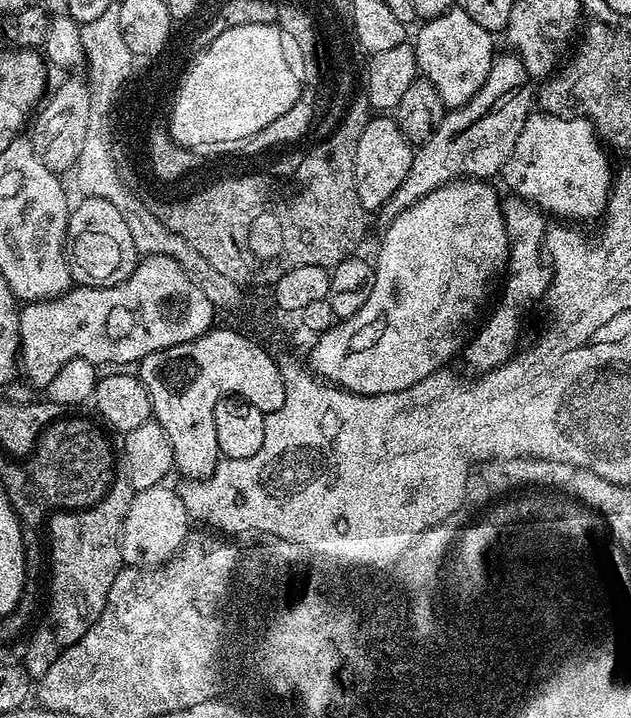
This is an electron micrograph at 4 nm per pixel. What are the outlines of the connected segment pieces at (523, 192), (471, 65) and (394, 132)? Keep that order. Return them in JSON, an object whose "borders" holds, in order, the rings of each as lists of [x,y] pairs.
{"borders":[[[[533,111],[514,142],[514,150],[504,163],[502,177],[509,193],[521,196],[535,204],[549,217],[561,216],[564,220],[592,220],[608,207],[608,197],[614,187],[614,168],[608,165],[609,153],[602,147],[596,127],[582,116],[552,116],[549,112]]],[[[462,6],[450,8],[441,16],[425,19],[416,30],[414,47],[419,75],[431,82],[434,90],[438,90],[438,98],[442,98],[445,109],[461,108],[474,98],[474,94],[478,94],[490,74],[494,59],[493,33],[478,26],[478,22],[474,22]]],[[[376,114],[362,130],[357,142],[357,153],[354,154],[354,174],[356,175],[357,196],[365,210],[383,209],[384,203],[402,186],[406,174],[410,174],[413,145],[398,130],[395,119],[388,114]]]]}

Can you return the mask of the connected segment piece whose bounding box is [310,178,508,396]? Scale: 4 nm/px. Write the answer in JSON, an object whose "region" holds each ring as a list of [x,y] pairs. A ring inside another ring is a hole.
{"region":[[[471,178],[452,180],[450,183],[442,185],[438,190],[426,194],[418,202],[414,202],[412,206],[402,210],[387,221],[388,229],[385,230],[384,237],[380,240],[380,253],[377,254],[376,258],[374,257],[375,276],[365,304],[353,316],[333,323],[331,328],[315,337],[316,345],[312,348],[310,368],[319,379],[342,388],[346,392],[356,392],[359,396],[377,396],[378,394],[406,390],[410,386],[422,382],[422,378],[441,371],[455,356],[457,359],[458,353],[465,347],[466,337],[469,335],[468,327],[472,323],[474,323],[473,325],[477,323],[476,311],[483,306],[484,299],[488,296],[488,280],[494,279],[499,272],[501,275],[508,263],[508,235],[504,229],[504,215],[500,209],[502,200],[501,197],[496,197],[496,192],[490,185],[491,183],[483,180]]]}

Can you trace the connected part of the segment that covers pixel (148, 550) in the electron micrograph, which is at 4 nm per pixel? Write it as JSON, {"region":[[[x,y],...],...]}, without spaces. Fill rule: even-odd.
{"region":[[[157,486],[133,495],[120,538],[120,558],[133,568],[159,568],[172,559],[189,539],[188,507],[175,487]]]}

